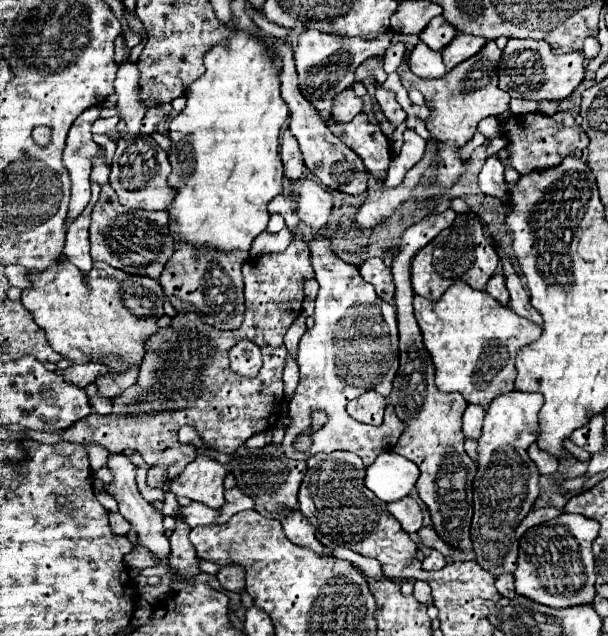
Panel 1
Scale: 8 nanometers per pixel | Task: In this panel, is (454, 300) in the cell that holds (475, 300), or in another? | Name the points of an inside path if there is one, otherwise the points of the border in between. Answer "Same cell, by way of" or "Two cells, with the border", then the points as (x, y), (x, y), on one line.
Same cell, by way of (463, 305)

